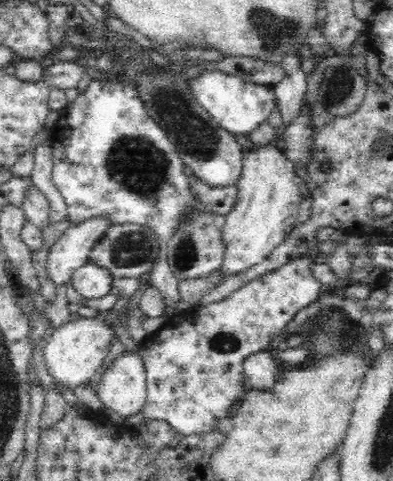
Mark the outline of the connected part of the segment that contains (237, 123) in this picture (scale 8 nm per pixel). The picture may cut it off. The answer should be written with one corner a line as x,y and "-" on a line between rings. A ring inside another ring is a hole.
208,71
191,81
202,106
214,116
220,127
232,135
248,135
256,131
270,119
274,111
273,93
270,86
265,84
249,82
222,71

